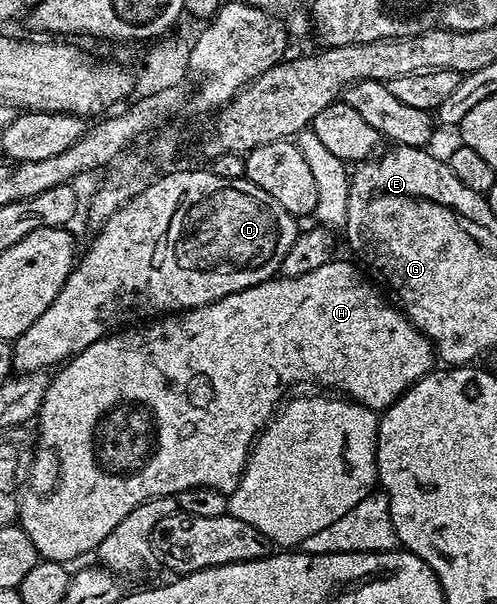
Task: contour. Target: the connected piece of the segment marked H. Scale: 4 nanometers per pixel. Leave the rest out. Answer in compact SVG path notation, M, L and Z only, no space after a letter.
M333 259L326 263L322 263L322 267L317 267L314 271L309 271L307 275L298 275L297 277L276 275L269 281L260 282L256 286L246 287L245 290L226 295L224 298L220 298L216 302L211 302L206 306L198 306L196 309L186 309L183 312L173 312L161 316L159 319L152 319L147 323L137 324L135 327L121 328L119 331L109 333L107 337L99 337L97 341L90 343L90 347L86 347L74 357L69 357L67 361L63 362L63 364L55 370L54 376L49 383L49 389L45 393L45 398L42 399L38 414L38 422L40 421L40 450L36 453L36 466L32 469L32 478L30 478L29 481L27 478L26 481L26 489L28 485L28 494L26 494L25 497L23 494L18 501L18 524L20 528L26 531L30 543L34 543L37 554L46 561L72 563L75 557L80 557L83 553L90 552L91 549L92 552L99 550L102 539L106 539L106 535L110 535L110 531L114 531L114 527L118 527L118 523L122 523L122 519L126 519L126 515L130 515L130 511L134 511L134 507L138 507L142 503L146 503L155 497L176 497L179 493L187 489L217 489L218 491L231 495L238 487L240 476L244 473L244 468L248 462L248 455L252 451L253 441L260 436L261 429L272 420L278 406L285 400L284 392L286 392L292 384L300 385L303 381L321 381L322 384L329 385L329 387L332 388L329 390L339 391L345 398L354 400L360 405L365 405L365 407L370 410L383 411L389 409L390 406L414 384L414 382L418 379L422 379L427 373L433 372L434 366L438 361L434 352L432 340L422 331L418 331L418 327L414 327L414 323L410 323L408 316L397 308L391 300L389 301L390 302L388 302L387 299L363 277L350 262Z

